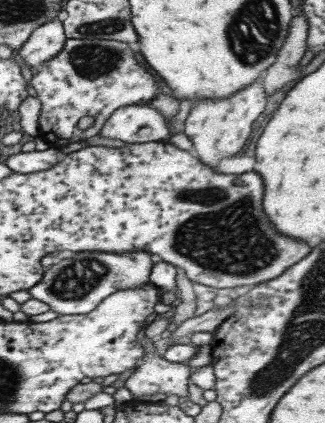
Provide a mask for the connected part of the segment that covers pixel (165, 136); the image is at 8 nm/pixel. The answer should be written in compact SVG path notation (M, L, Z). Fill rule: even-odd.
M148 104L116 109L97 134L126 143L167 142L171 136L165 115Z

